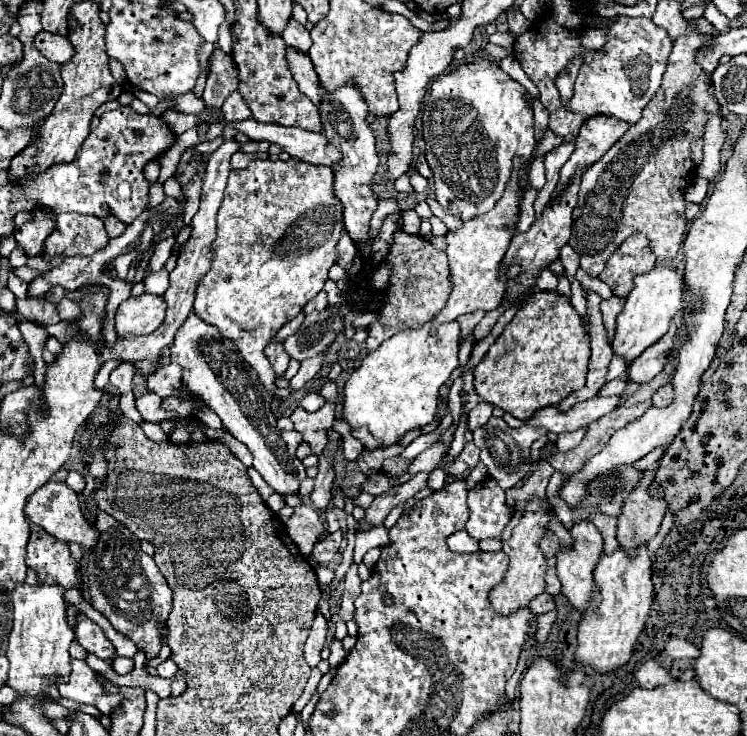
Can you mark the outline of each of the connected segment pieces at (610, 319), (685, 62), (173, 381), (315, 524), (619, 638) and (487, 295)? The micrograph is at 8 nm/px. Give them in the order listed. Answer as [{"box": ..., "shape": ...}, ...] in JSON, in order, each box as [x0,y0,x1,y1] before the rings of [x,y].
[{"box":[600,297,626,343],"shape":[[[610,297],[610,299],[606,299],[606,301],[600,303],[600,309],[602,309],[602,317],[604,317],[604,323],[606,323],[606,331],[608,331],[608,341],[610,341],[610,343],[614,341],[614,333],[616,333],[616,317],[618,317],[618,313],[622,311],[624,301],[626,301],[626,299]]]},{"box":[570,23,720,277],"shape":[[[690,23],[690,29],[674,41],[674,49],[668,59],[668,69],[664,73],[664,81],[662,81],[656,97],[646,105],[646,109],[642,113],[642,121],[632,125],[604,153],[604,157],[600,161],[596,161],[594,165],[590,165],[586,169],[586,173],[582,177],[580,193],[578,193],[578,205],[574,209],[574,225],[572,225],[570,245],[580,255],[580,267],[586,273],[590,273],[592,277],[600,275],[606,259],[632,233],[646,233],[648,235],[652,251],[656,253],[660,263],[672,259],[678,253],[680,245],[684,243],[684,233],[688,227],[688,219],[684,215],[684,211],[686,211],[684,193],[690,187],[690,181],[696,179],[696,163],[692,161],[690,141],[694,137],[704,135],[704,127],[706,127],[710,115],[720,115],[720,105],[708,93],[710,73],[706,73],[696,63],[696,53],[702,47],[712,45],[712,37],[714,35],[696,31],[696,23]]]},{"box":[146,363,182,397],"shape":[[[168,363],[164,367],[160,367],[156,371],[154,377],[146,379],[148,381],[148,389],[154,391],[156,395],[164,397],[174,397],[178,393],[178,389],[182,389],[182,367],[176,363]]]},{"box":[286,505,324,557],"shape":[[[302,505],[296,507],[292,517],[286,523],[286,533],[288,537],[296,543],[296,547],[300,549],[300,553],[304,557],[310,555],[310,551],[314,549],[314,543],[318,541],[318,537],[324,533],[324,519],[320,515],[320,511],[316,511],[310,505]]]},{"box":[574,549,654,673],"shape":[[[618,549],[614,555],[604,553],[596,565],[594,579],[600,589],[602,603],[598,607],[590,607],[584,613],[574,657],[576,663],[582,663],[582,667],[594,667],[596,673],[610,673],[630,661],[638,635],[642,633],[648,619],[654,591],[648,549],[640,549],[636,557],[628,557],[622,549]]]},{"box":[434,156,524,323],"shape":[[[516,156],[513,160],[512,177],[508,181],[508,187],[506,187],[504,195],[500,197],[500,201],[494,205],[494,209],[464,221],[462,227],[456,231],[448,231],[446,255],[448,255],[450,269],[452,269],[452,295],[450,295],[446,307],[434,317],[436,323],[450,323],[458,315],[472,313],[478,309],[492,311],[502,301],[506,283],[500,281],[498,271],[500,271],[502,259],[506,255],[506,249],[514,237],[516,223],[520,217],[520,205],[524,199],[524,193],[520,189],[520,171],[522,169],[524,169],[524,163],[519,156]]]}]

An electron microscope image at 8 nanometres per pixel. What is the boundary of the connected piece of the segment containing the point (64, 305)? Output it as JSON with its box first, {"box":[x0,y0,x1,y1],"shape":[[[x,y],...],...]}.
{"box":[57,297,83,323],"shape":[[[67,297],[57,304],[57,311],[61,320],[67,323],[74,323],[83,316],[80,307]]]}

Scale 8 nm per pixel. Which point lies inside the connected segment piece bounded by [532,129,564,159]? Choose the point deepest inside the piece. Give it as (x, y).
(550, 140)

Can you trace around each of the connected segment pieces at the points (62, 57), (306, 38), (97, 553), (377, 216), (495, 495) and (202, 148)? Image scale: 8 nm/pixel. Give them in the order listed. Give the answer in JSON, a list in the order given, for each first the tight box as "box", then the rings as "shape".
[{"box":[36,31,74,65],"shape":[[[46,31],[36,35],[36,49],[40,49],[40,53],[44,53],[44,57],[48,57],[50,61],[56,61],[60,65],[68,63],[74,57],[74,47],[66,37],[52,35]]]},{"box":[284,19,312,53],"shape":[[[294,19],[288,23],[288,29],[284,31],[284,43],[300,53],[308,53],[308,49],[312,47],[312,39],[310,39],[310,33],[306,31],[306,27],[298,25]]]},{"box":[88,523,172,661],"shape":[[[118,523],[118,527],[102,531],[98,545],[88,551],[88,589],[90,589],[92,605],[100,613],[106,615],[106,619],[112,623],[112,627],[118,633],[126,635],[130,641],[136,643],[138,651],[142,651],[146,655],[146,661],[158,657],[160,645],[162,645],[160,629],[166,625],[168,615],[172,611],[172,589],[168,587],[166,579],[158,571],[154,559],[140,549],[140,539],[132,537],[132,533],[128,533],[128,529],[124,529],[124,525]]]},{"box":[370,199,399,237],"shape":[[[379,199],[378,207],[374,212],[372,219],[370,221],[370,233],[372,237],[376,237],[380,231],[382,223],[385,217],[391,213],[399,211],[399,207],[397,205],[397,201],[394,199]]]},{"box":[466,481,512,539],"shape":[[[484,481],[468,491],[470,519],[466,531],[482,539],[500,539],[504,527],[512,519],[512,511],[506,505],[506,491],[496,485],[496,481]]]},{"box":[195,136,223,154],"shape":[[[219,136],[213,141],[201,142],[195,147],[196,154],[211,154],[223,143],[223,137]]]}]

